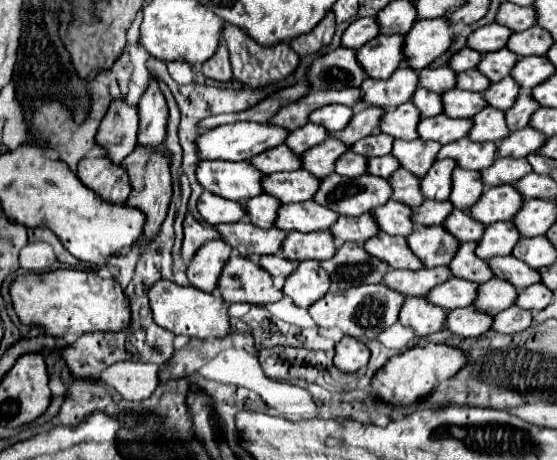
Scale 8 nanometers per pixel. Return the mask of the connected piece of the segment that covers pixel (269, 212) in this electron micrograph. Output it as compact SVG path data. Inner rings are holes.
M264 193L248 199L244 205L250 223L254 223L256 227L262 227L262 229L274 227L278 207L280 207L280 203L276 203L276 199L272 199L272 195L264 195Z

